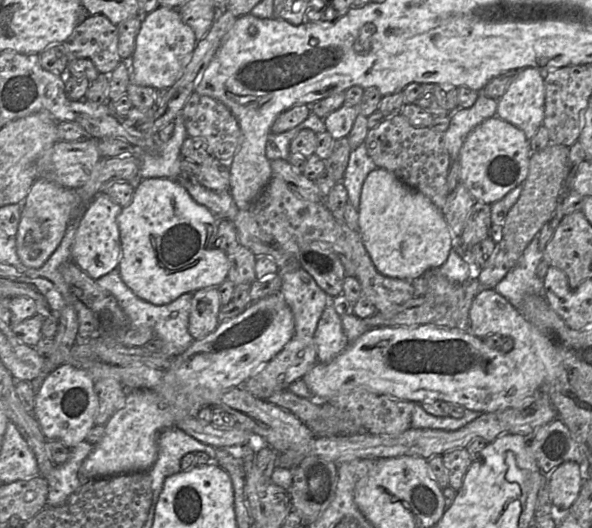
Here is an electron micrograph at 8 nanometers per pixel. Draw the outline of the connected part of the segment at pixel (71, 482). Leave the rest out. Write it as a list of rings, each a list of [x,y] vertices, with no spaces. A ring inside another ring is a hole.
[[[86,440],[70,450],[69,459],[62,465],[53,466],[48,481],[49,491],[46,507],[57,507],[73,494],[83,483],[79,479],[79,469],[84,460],[94,450],[94,446]]]

